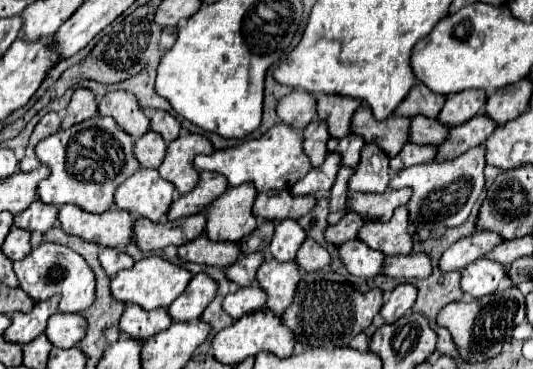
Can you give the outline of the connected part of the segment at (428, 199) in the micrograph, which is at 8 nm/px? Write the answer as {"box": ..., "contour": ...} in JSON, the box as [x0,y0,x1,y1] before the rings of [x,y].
{"box":[391,146,485,234],"contour":[[[475,146],[475,150],[467,150],[467,154],[461,154],[449,162],[427,162],[395,172],[391,178],[391,188],[413,188],[413,196],[407,204],[413,232],[433,234],[439,228],[463,224],[485,188],[485,166],[485,146]]]}

